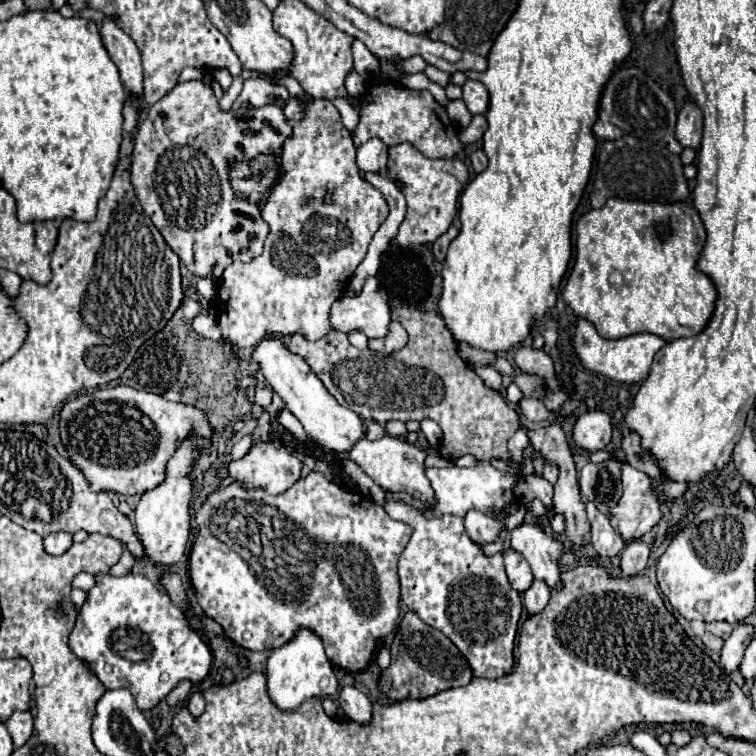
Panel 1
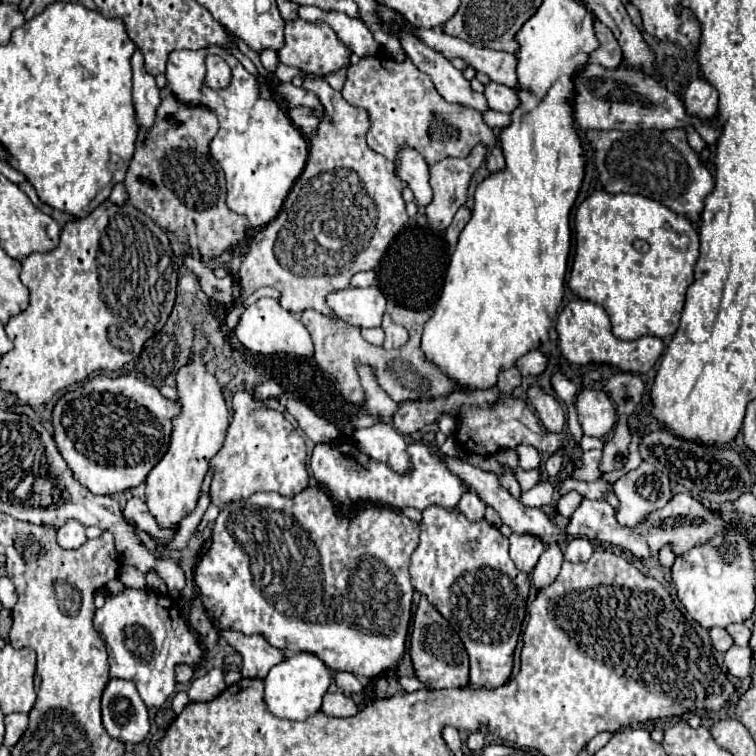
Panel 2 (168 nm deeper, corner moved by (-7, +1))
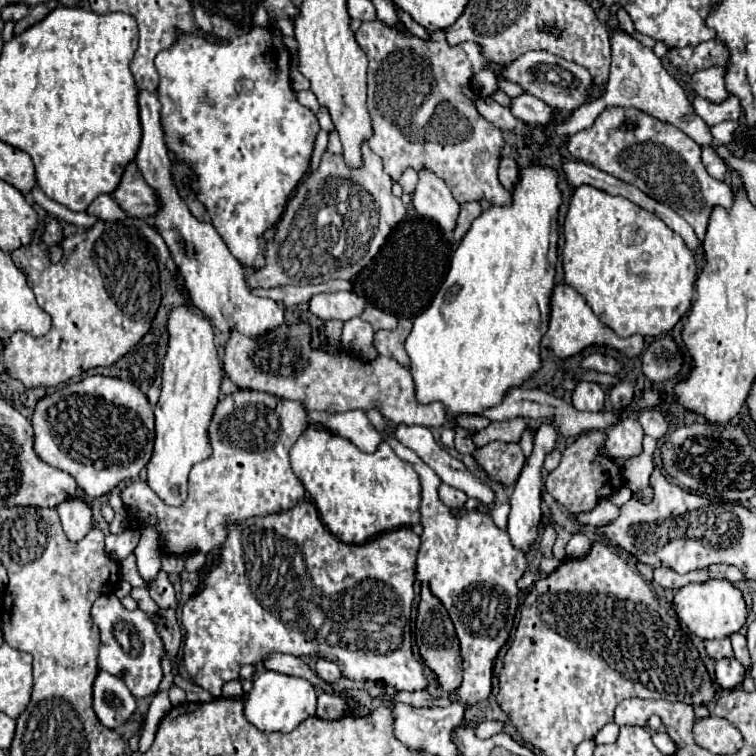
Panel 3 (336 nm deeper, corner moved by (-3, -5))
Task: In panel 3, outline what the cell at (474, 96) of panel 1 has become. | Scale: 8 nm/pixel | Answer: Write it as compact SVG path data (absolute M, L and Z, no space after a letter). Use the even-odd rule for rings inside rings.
M526 93L520 95L516 99L512 99L510 109L514 111L514 115L530 125L538 125L538 127L546 127L552 123L554 119L554 111L550 105L546 105L542 99Z

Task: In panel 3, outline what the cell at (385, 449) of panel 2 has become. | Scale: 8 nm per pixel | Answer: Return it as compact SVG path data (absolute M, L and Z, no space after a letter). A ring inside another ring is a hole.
M362 409L344 411L344 413L312 411L308 415L310 415L310 423L318 421L320 425L334 431L336 435L350 439L362 451L374 451L374 447L378 447L378 443L382 441L376 427L370 423L370 419Z

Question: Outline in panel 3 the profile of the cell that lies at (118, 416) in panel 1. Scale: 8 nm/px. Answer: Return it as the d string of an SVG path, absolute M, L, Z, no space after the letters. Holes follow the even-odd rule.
M90 375L44 395L32 415L36 455L70 473L88 497L110 493L120 481L136 479L154 447L154 411L146 395L118 377Z

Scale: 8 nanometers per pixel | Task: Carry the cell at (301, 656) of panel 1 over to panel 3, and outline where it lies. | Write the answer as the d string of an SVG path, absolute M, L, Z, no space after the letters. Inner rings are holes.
M262 671L254 679L252 691L244 695L244 717L264 733L290 733L312 715L316 715L316 691L312 683L300 677L282 675L278 671Z

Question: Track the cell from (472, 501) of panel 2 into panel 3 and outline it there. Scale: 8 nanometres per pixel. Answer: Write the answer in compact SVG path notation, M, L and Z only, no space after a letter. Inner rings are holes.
M440 483L440 487L438 487L438 497L440 497L440 501L442 501L446 507L450 507L450 509L454 509L454 507L462 507L464 501L468 499L464 491L454 489L454 487L446 485L446 483Z

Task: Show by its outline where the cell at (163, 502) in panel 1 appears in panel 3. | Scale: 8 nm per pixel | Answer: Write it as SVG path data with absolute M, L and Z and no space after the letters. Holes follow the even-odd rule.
M178 305L168 313L166 329L168 351L162 365L160 399L154 407L156 439L152 459L148 461L148 485L164 503L178 507L186 499L190 469L210 455L206 427L220 399L222 367L214 345L214 329L206 317L194 313L188 305Z

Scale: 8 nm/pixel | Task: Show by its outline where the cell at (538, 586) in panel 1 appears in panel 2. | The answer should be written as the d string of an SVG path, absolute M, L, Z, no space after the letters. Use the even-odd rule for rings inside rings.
M550 545L550 547L542 553L538 565L534 567L534 571L532 571L532 575L530 575L532 585L534 585L536 589L548 587L548 585L556 579L558 569L560 569L560 563L563 563L563 561L563 553L560 546Z

